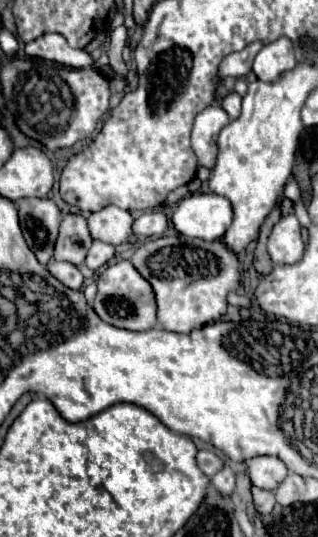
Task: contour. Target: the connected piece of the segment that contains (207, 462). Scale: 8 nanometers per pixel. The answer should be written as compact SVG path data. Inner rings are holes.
M204 449L198 451L196 461L198 461L200 471L202 471L204 475L208 475L208 477L212 477L214 473L218 473L218 471L222 469L222 465L224 465L224 461L222 461L216 453L212 453L212 451L204 451Z

